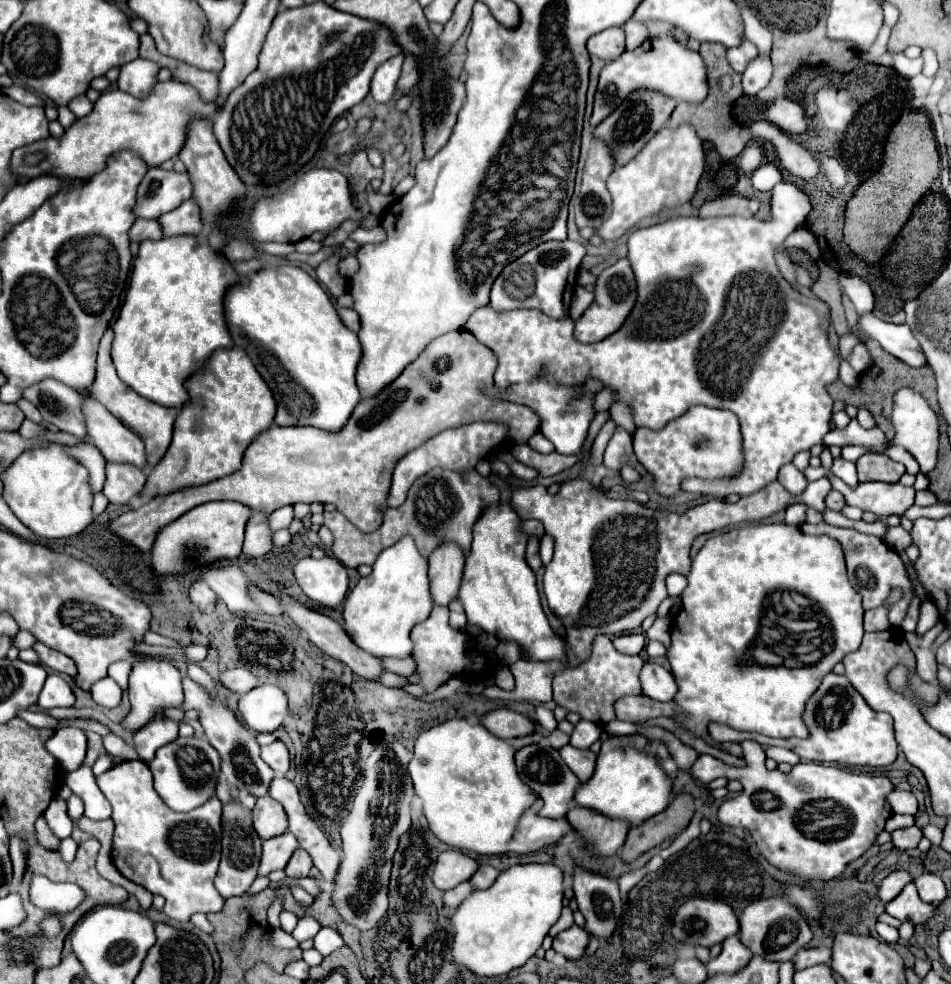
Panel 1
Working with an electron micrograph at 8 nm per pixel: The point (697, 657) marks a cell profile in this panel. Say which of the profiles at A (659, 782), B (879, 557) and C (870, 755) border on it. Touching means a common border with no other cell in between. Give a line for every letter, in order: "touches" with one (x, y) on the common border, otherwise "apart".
A: apart
B: touches (844, 561)
C: touches (772, 736)

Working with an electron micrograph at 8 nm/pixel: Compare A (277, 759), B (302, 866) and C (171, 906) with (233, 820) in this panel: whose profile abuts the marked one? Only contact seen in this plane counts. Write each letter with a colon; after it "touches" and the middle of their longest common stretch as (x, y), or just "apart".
A: apart
B: apart
C: touches (220, 857)

